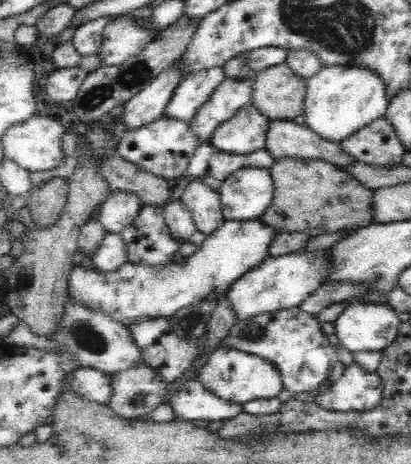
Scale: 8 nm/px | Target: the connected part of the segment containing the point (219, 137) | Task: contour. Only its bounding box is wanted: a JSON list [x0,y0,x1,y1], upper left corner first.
[210,103,269,155]

